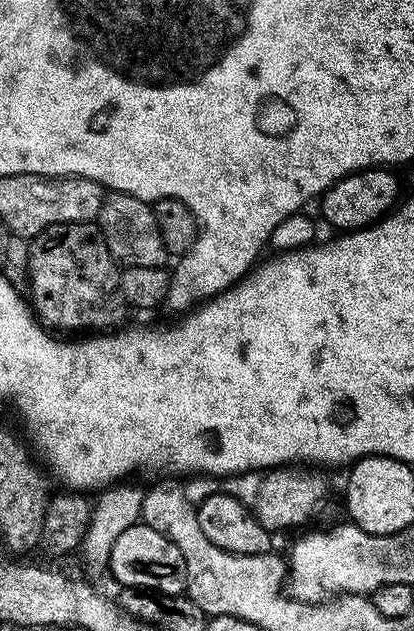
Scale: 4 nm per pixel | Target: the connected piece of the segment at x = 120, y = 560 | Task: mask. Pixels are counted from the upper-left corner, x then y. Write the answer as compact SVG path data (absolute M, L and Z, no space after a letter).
M142 521L131 525L131 529L117 538L115 549L111 549L107 571L125 589L140 589L161 597L177 597L186 590L187 566L183 565L183 553L163 533L156 532Z

